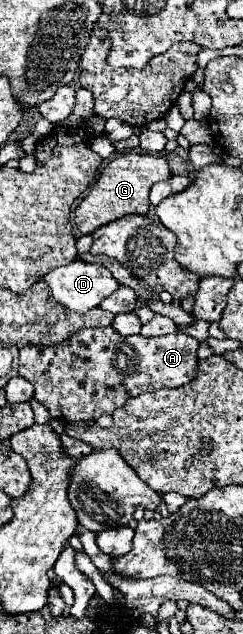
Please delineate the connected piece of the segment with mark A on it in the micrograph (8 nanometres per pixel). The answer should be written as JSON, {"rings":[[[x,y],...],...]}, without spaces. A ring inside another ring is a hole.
{"rings":[[[97,327],[77,331],[77,335],[73,335],[65,347],[23,347],[19,353],[19,375],[35,385],[35,399],[47,407],[51,417],[67,423],[97,421],[101,415],[111,415],[135,395],[191,383],[197,375],[197,349],[199,341],[181,331],[165,337],[123,337],[117,335],[113,327]]]}

